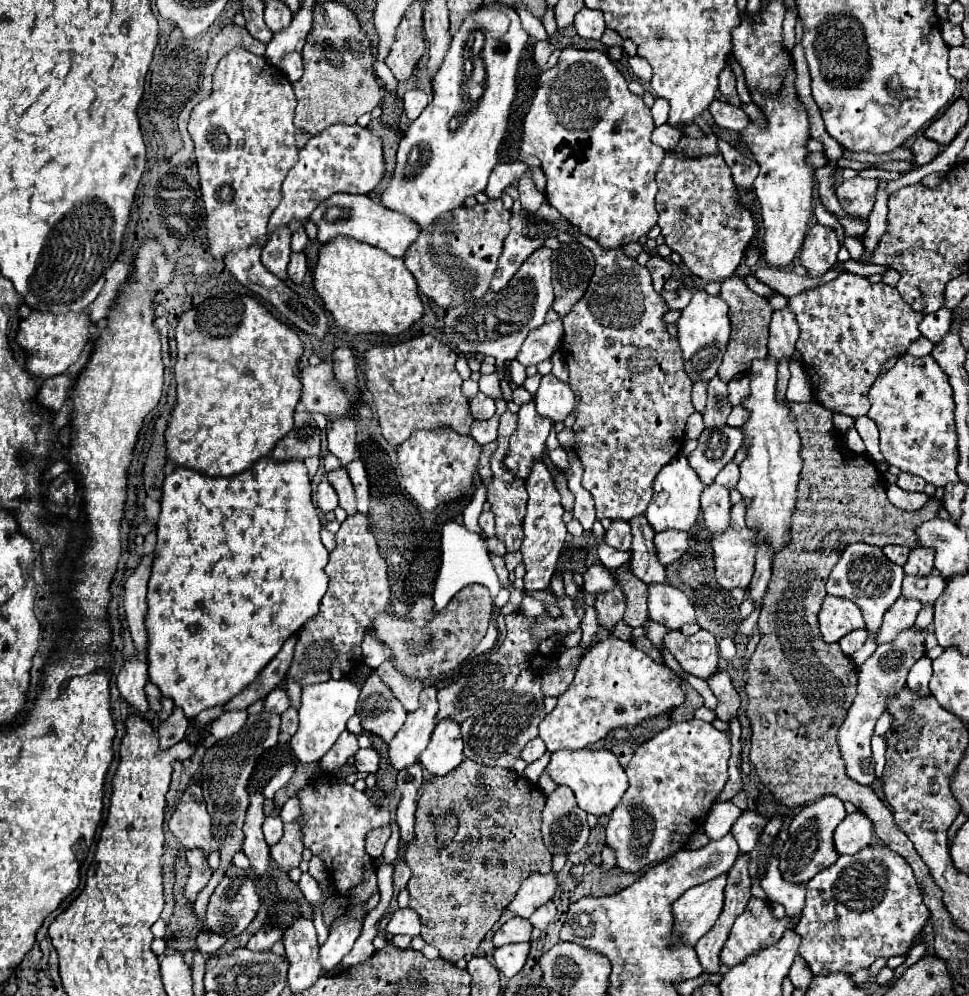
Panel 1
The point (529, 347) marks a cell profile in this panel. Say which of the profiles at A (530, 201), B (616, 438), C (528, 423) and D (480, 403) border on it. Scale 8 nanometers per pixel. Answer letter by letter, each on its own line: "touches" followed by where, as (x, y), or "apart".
A: apart
B: touches (563, 333)
C: apart
D: apart

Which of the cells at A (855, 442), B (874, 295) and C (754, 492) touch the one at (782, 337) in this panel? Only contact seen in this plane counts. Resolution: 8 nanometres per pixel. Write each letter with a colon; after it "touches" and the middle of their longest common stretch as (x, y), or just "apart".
A: apart
B: touches (798, 326)
C: touches (772, 357)

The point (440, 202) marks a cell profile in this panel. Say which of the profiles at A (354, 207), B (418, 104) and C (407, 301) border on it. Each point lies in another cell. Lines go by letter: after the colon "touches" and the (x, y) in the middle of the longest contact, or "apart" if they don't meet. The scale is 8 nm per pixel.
A: touches (402, 213)
B: touches (421, 113)
C: apart

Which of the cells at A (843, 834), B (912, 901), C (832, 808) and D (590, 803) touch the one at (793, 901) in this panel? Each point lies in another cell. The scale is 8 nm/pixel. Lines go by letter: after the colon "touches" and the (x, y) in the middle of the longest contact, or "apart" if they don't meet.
A: apart
B: touches (805, 899)
C: touches (782, 874)
D: apart

